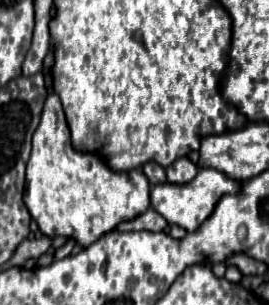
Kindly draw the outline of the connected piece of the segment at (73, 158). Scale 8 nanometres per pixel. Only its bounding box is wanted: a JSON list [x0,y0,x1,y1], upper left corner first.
[23,46,149,246]

